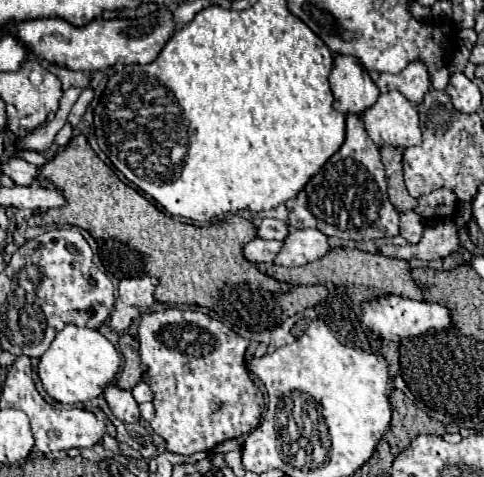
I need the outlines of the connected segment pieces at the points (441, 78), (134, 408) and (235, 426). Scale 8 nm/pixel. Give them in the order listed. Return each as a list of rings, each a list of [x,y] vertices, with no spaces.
[[[447,67],[441,68],[435,72],[431,78],[432,87],[435,90],[444,90],[450,80],[450,71]]]
[[[110,385],[104,391],[106,403],[110,407],[110,411],[114,413],[114,417],[118,417],[122,423],[138,423],[140,419],[140,411],[138,411],[138,403],[134,401],[130,391],[122,391],[116,385]]]
[[[166,309],[140,317],[138,343],[140,343],[140,359],[146,367],[142,377],[144,383],[152,389],[154,395],[152,403],[156,409],[150,427],[160,437],[164,437],[166,451],[178,455],[210,451],[218,443],[228,439],[238,439],[244,433],[250,433],[258,427],[264,413],[264,397],[244,369],[244,353],[248,349],[248,341],[244,337],[240,337],[232,329],[224,327],[220,321],[200,311]]]

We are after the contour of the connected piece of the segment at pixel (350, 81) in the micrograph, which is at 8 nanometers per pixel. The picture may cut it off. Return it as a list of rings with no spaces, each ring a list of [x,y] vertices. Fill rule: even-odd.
[[[336,55],[328,81],[334,93],[334,107],[340,113],[362,113],[380,95],[368,71],[354,55]]]

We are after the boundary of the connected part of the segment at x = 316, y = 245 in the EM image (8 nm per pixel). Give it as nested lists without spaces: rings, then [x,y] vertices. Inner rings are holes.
[[[292,229],[282,241],[282,249],[274,263],[284,267],[296,267],[312,263],[328,253],[328,237],[318,229]]]

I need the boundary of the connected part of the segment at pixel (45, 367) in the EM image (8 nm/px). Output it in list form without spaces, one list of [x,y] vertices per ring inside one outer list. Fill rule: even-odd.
[[[66,325],[56,333],[48,351],[40,357],[38,377],[44,391],[54,401],[62,405],[74,405],[102,395],[102,391],[114,381],[118,369],[120,357],[116,353],[116,347],[98,329]]]

